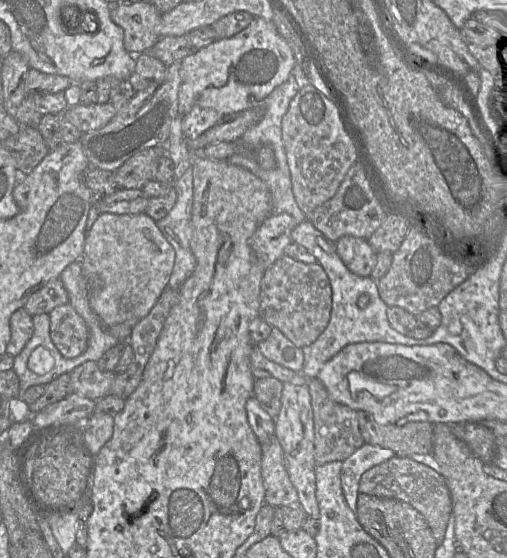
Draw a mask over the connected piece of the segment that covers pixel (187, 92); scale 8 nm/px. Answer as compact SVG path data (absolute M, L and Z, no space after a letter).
M254 17L250 25L233 37L217 39L212 44L181 60L181 85L178 92L178 114L185 116L194 106L214 109L222 115L261 107L263 101L277 86L289 78L296 62L287 41L277 32L274 24L261 17Z

